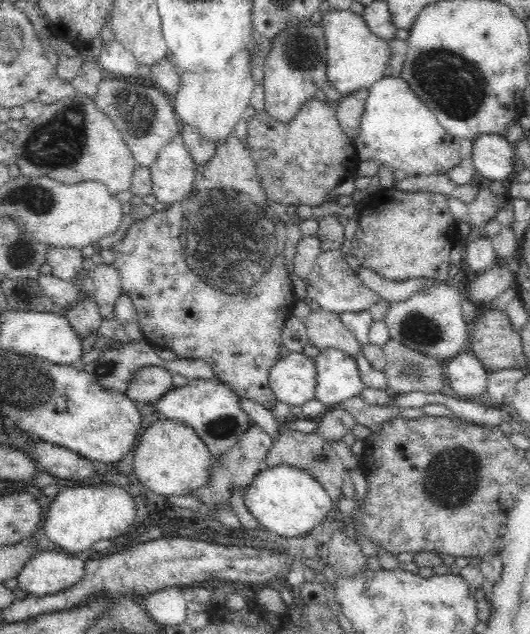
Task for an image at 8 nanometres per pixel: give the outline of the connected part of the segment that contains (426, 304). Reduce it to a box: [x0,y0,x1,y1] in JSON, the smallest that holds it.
[383,282,471,362]

